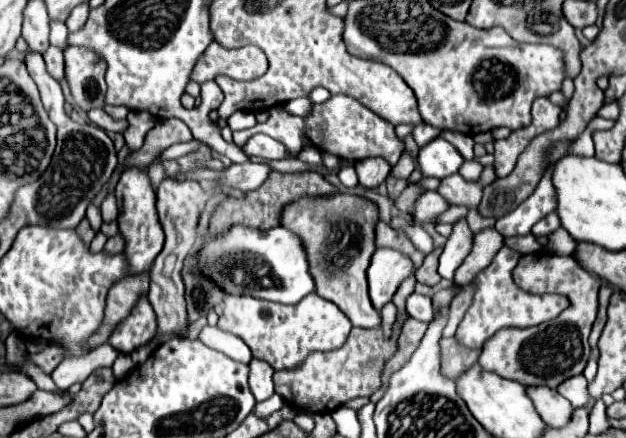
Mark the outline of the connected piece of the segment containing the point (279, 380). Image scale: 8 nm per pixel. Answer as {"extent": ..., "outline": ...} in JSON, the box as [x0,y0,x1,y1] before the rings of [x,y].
{"extent":[272,311,408,413],"outline":[[[402,311],[396,313],[396,321],[392,325],[390,337],[384,337],[382,325],[378,325],[374,329],[352,327],[346,343],[340,349],[328,351],[328,353],[312,353],[304,361],[304,365],[300,365],[300,369],[292,369],[286,373],[276,371],[272,375],[276,393],[294,411],[310,409],[312,413],[332,413],[342,403],[346,403],[354,397],[370,397],[382,385],[380,375],[382,375],[384,365],[398,351],[396,339],[398,339],[398,333],[400,333],[406,319],[408,319],[408,313],[402,313]]]}

